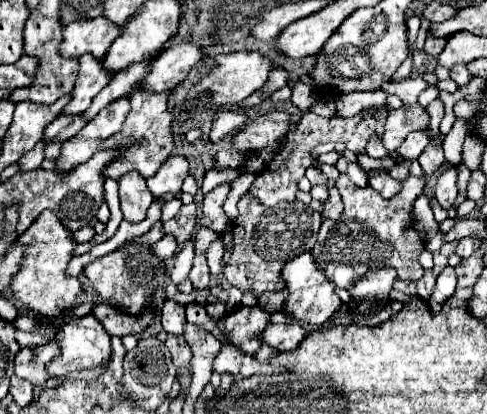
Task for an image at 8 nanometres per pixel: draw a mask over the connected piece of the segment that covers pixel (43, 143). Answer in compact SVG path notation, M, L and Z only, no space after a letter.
M40 140L40 142L30 150L30 152L26 152L26 154L18 160L20 170L24 172L24 170L30 170L30 168L40 166L40 154L46 150L46 146L48 146L48 140Z

